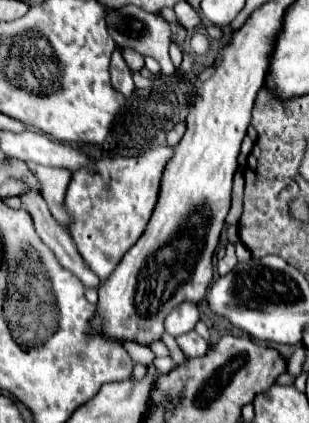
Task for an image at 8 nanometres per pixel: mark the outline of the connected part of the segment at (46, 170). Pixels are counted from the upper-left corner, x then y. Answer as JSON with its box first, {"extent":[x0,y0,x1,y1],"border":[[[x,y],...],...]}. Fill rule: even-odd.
{"extent":[27,162,71,224],"border":[[[27,162],[27,168],[39,180],[41,196],[45,198],[51,216],[57,222],[67,224],[69,216],[63,208],[63,198],[65,198],[65,190],[67,190],[71,172],[67,172],[65,168],[49,168],[49,166],[41,166],[41,164],[35,164],[35,162]]]}

